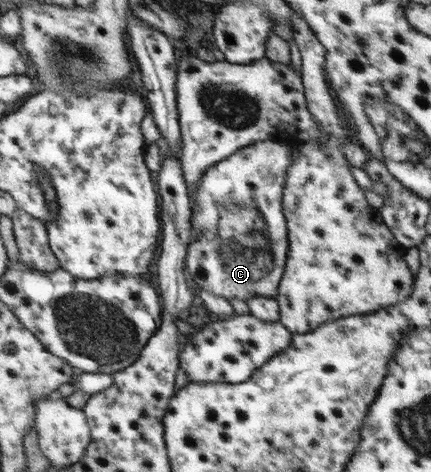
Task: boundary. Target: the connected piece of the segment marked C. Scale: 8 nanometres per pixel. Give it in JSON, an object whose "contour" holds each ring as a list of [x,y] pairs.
{"contour":[[[261,141],[242,148],[204,174],[204,182],[199,184],[199,190],[195,192],[198,209],[192,214],[191,220],[193,232],[197,235],[189,244],[185,262],[187,271],[198,287],[229,301],[235,298],[248,301],[253,296],[277,296],[290,251],[283,196],[294,158],[292,150],[291,142]]]}

